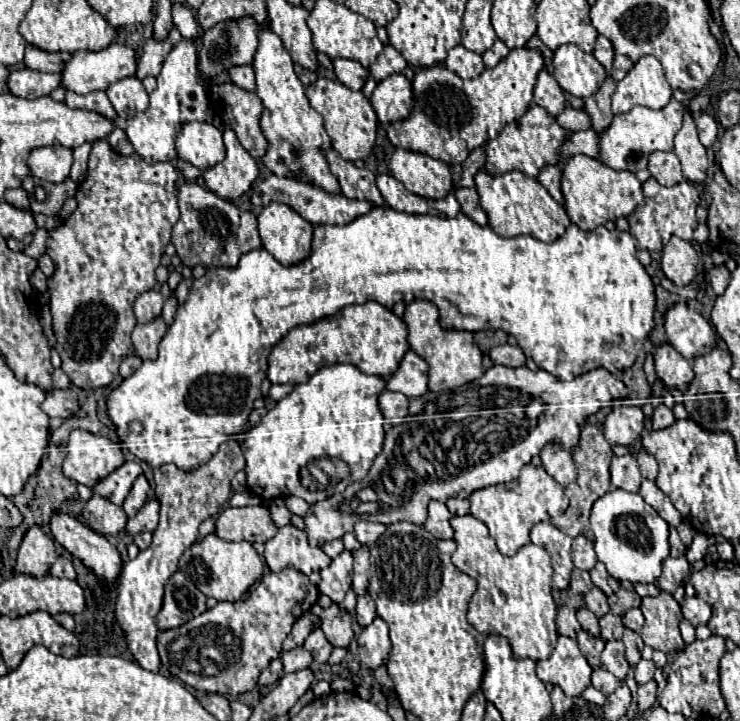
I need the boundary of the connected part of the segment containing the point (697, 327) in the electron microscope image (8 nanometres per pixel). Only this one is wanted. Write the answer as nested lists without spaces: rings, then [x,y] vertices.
[[[685,302],[673,304],[663,318],[667,342],[687,360],[707,354],[715,348],[715,338],[709,322],[691,310]]]

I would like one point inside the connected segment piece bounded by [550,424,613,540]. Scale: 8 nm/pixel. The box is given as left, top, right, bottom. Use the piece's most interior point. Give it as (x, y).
(592, 457)

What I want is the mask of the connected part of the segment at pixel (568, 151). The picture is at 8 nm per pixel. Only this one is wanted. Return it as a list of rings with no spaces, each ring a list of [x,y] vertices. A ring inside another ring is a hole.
[[[583,130],[583,132],[573,132],[565,138],[563,146],[563,156],[575,156],[575,154],[585,154],[591,158],[597,158],[599,152],[599,140],[597,140],[597,132],[595,130]]]

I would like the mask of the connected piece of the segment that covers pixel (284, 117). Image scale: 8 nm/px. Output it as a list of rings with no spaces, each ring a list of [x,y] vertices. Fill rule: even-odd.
[[[269,28],[261,30],[261,40],[253,58],[255,70],[255,94],[263,102],[261,112],[261,130],[269,142],[267,156],[263,156],[263,164],[277,176],[299,176],[301,180],[315,184],[327,192],[339,194],[337,178],[329,172],[323,150],[331,146],[329,136],[323,128],[323,116],[309,104],[305,96],[305,88],[299,82],[293,60],[289,52],[283,48],[283,42]],[[293,148],[299,148],[299,156],[293,156]]]

